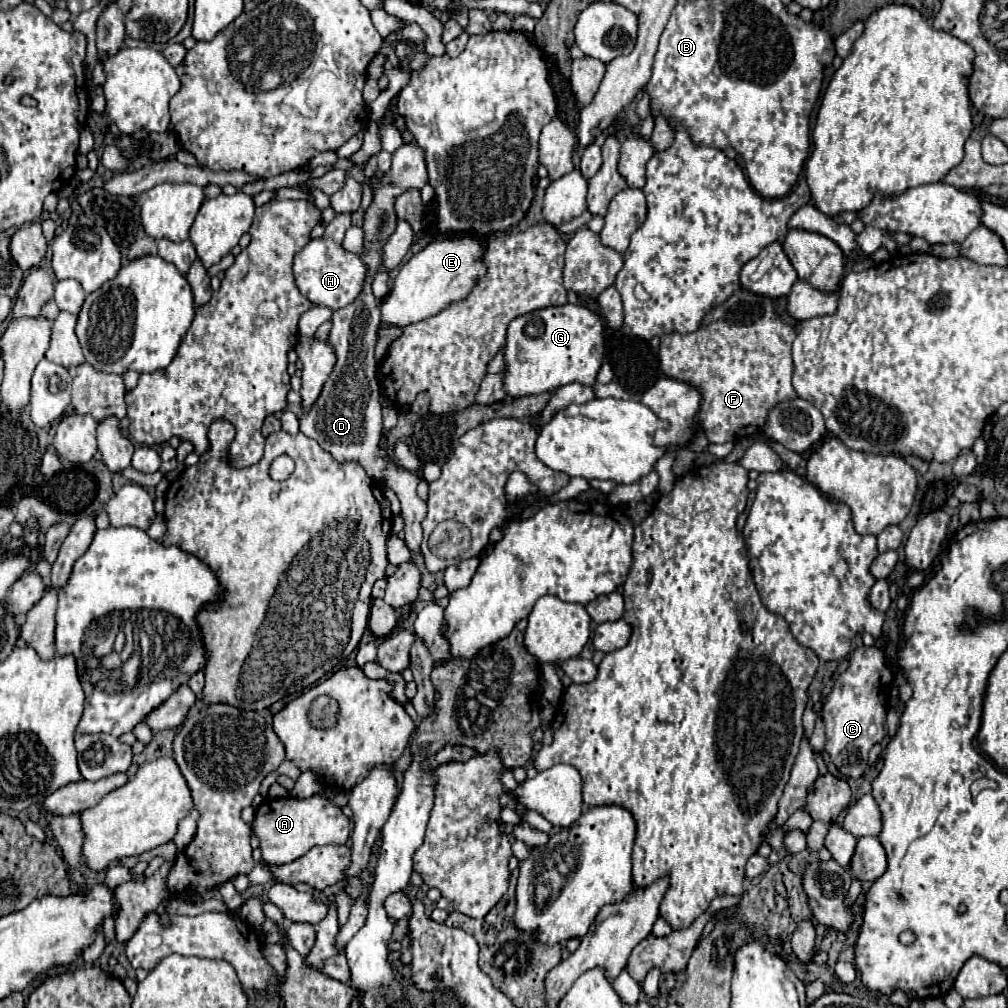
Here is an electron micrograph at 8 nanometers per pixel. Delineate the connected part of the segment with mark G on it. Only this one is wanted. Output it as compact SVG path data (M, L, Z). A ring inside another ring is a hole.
M562 304L542 308L524 316L518 316L510 322L504 346L504 360L506 360L506 376L504 376L504 390L510 396L532 396L542 394L546 390L556 390L560 386L578 382L584 386L592 386L596 382L596 374L602 366L604 357L604 326L596 312L588 310L582 304ZM536 326L540 330L538 336L528 336L526 328Z

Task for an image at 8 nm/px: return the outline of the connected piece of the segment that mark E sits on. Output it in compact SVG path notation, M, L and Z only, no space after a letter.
M454 236L430 242L418 254L414 254L408 264L402 266L398 278L394 280L392 292L382 300L380 328L404 328L412 322L420 322L428 316L438 314L450 302L466 298L474 282L484 274L484 266L480 262L482 252L484 242L474 236Z

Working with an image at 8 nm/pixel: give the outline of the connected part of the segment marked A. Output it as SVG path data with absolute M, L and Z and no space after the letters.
M314 794L310 798L266 798L250 824L252 834L260 840L262 860L270 866L284 866L304 856L314 846L346 844L350 838L350 820L336 804L328 804L328 798Z

